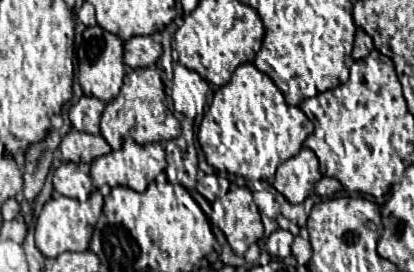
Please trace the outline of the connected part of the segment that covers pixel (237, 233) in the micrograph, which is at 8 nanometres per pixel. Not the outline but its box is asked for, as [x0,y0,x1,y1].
[222,186,264,256]

